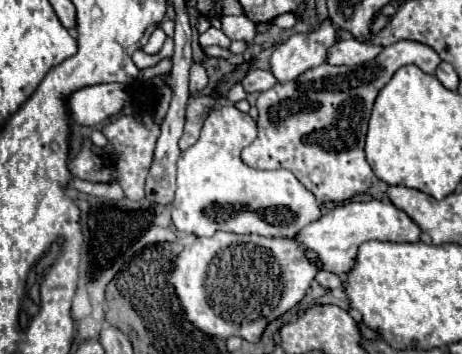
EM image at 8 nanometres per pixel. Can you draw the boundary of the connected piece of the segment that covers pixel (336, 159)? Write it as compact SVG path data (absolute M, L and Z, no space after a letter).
M397 41L389 47L385 47L375 59L357 65L357 67L333 67L333 65L319 65L315 69L305 71L295 81L289 81L285 85L275 85L269 91L263 91L257 99L259 109L259 135L257 139L243 149L241 159L253 167L253 169L289 169L301 185L305 185L307 191L313 193L319 205L329 203L343 203L351 199L355 193L363 193L369 189L373 179L373 169L365 159L365 133L367 133L367 121L375 103L375 97L379 91L387 85L387 81L393 77L393 73L403 65L417 65L425 73L433 73L437 65L441 63L439 55L417 41Z

